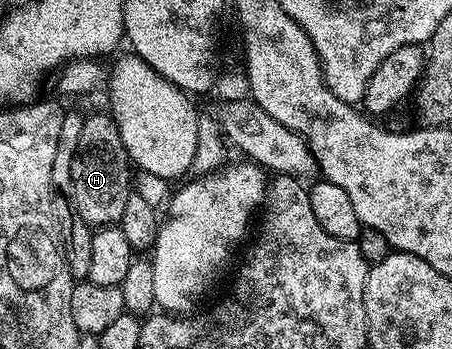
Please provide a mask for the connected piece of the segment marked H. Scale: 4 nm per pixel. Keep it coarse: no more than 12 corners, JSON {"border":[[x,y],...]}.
{"border":[[112,115],[82,119],[72,204],[90,229],[120,223],[132,173]]}

